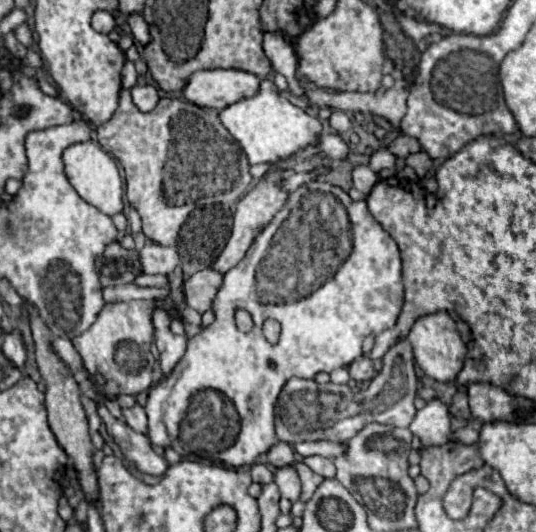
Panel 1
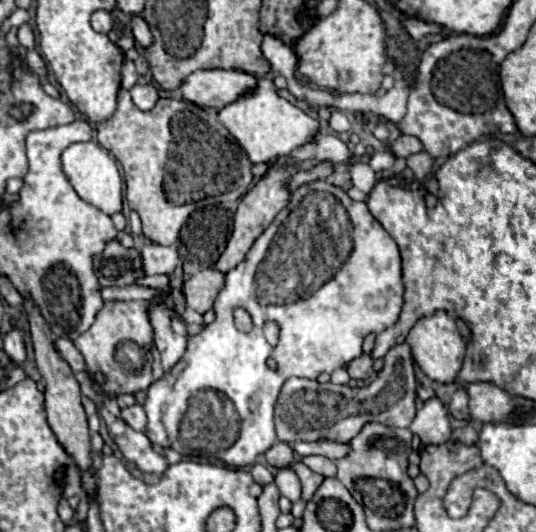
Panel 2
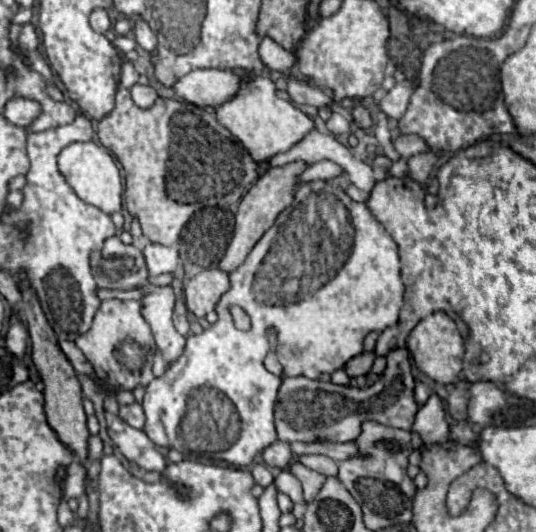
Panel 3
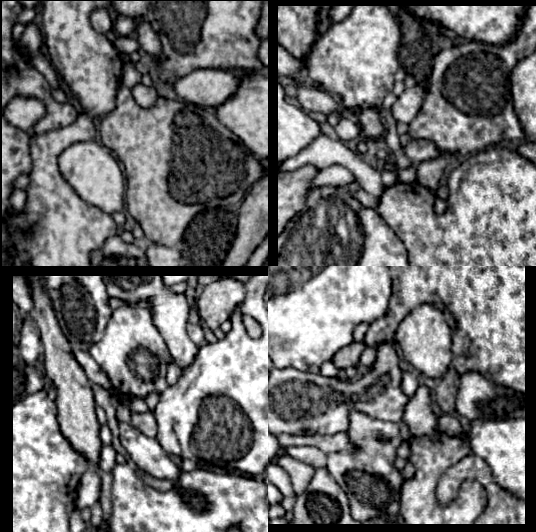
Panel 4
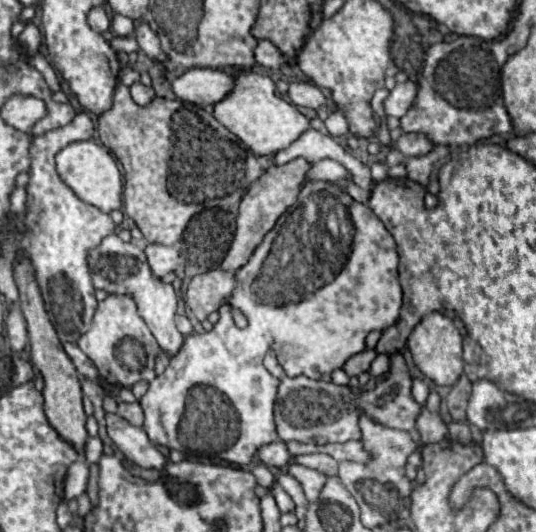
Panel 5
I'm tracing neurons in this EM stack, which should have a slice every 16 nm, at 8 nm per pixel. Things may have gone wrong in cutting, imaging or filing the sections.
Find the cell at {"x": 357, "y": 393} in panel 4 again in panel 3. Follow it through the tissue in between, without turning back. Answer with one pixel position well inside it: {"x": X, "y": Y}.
{"x": 306, "y": 410}

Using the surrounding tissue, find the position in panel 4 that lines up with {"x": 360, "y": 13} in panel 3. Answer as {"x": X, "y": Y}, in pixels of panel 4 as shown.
{"x": 370, "y": 18}

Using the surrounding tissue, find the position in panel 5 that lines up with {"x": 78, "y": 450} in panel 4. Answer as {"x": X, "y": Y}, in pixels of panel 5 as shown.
{"x": 65, "y": 441}

